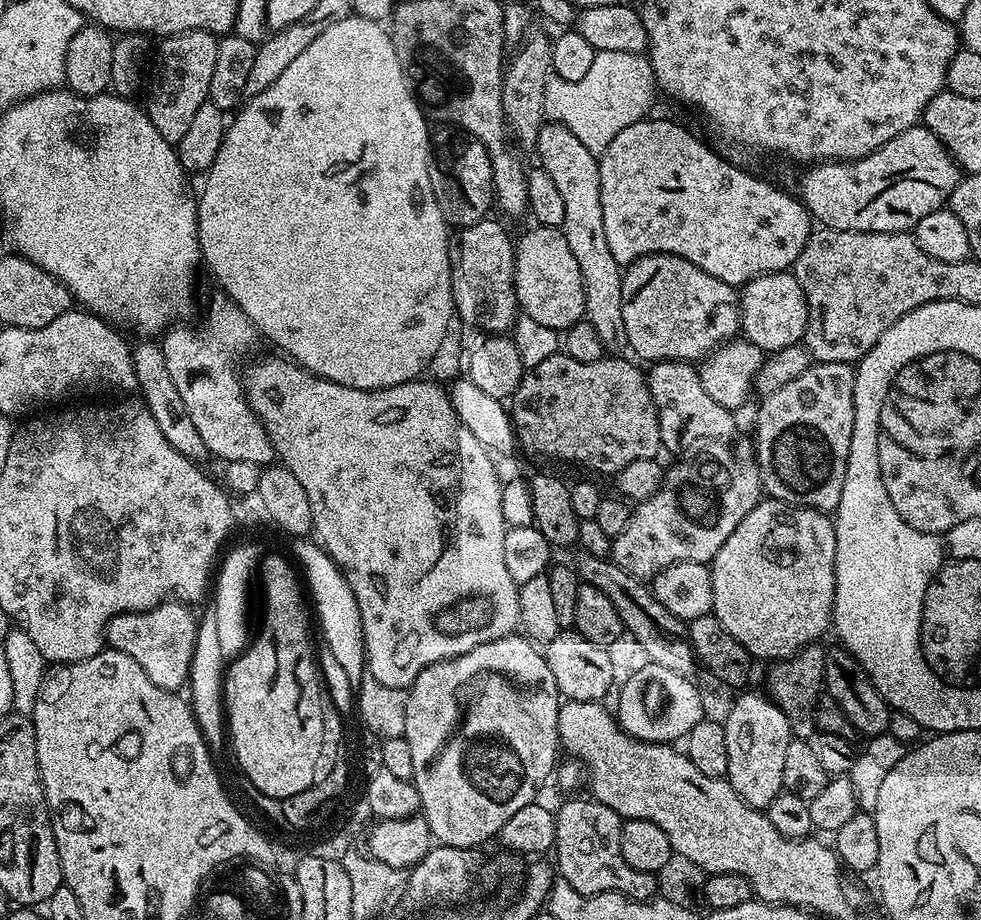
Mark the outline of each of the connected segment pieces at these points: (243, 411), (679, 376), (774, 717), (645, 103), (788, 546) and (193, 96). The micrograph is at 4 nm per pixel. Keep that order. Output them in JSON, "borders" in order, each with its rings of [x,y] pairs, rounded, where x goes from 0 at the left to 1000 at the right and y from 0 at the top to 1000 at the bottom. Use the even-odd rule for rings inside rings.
{"borders":[[[[220,320],[220,323],[212,330],[212,340],[208,343],[208,349],[205,350],[204,357],[183,357],[188,354],[176,354],[166,362],[165,377],[167,380],[167,388],[169,389],[169,402],[173,402],[173,411],[177,411],[177,420],[181,424],[182,430],[186,432],[186,438],[189,439],[194,454],[198,458],[198,464],[202,466],[202,472],[206,472],[206,480],[210,480],[213,492],[217,497],[221,496],[225,502],[255,502],[264,507],[273,507],[281,500],[281,491],[277,487],[275,476],[271,472],[271,467],[267,463],[267,459],[259,450],[259,446],[253,440],[253,432],[249,429],[249,420],[246,410],[241,409],[241,387],[249,387],[257,377],[260,376],[261,370],[263,371],[263,362],[261,355],[255,351],[251,346],[251,341],[247,341],[247,337],[241,329],[227,320]]],[[[670,391],[660,401],[661,423],[667,433],[671,446],[671,467],[676,490],[693,491],[700,483],[709,483],[713,478],[742,478],[750,470],[751,449],[745,443],[728,437],[728,433],[716,421],[713,403],[696,391]]],[[[778,751],[762,752],[746,765],[746,775],[737,779],[740,821],[743,829],[742,853],[767,878],[782,880],[785,872],[799,860],[797,836],[801,811],[809,802],[801,776]]],[[[618,54],[609,57],[601,72],[601,80],[597,80],[597,85],[589,85],[589,89],[577,89],[564,82],[560,86],[555,103],[555,125],[560,132],[577,137],[577,141],[589,146],[589,154],[593,154],[597,163],[611,167],[618,159],[622,159],[627,148],[638,141],[638,137],[662,125],[661,116],[664,115],[668,104],[671,104],[671,97],[665,79],[665,70],[660,60],[634,54]]],[[[776,542],[775,547],[769,550],[769,554],[765,554],[765,559],[760,559],[760,563],[756,563],[756,567],[752,567],[748,580],[744,580],[744,585],[740,585],[740,589],[736,589],[736,598],[732,598],[732,602],[728,602],[724,616],[728,633],[728,654],[725,668],[730,670],[732,676],[736,676],[736,680],[740,680],[740,685],[744,689],[748,689],[748,693],[752,693],[752,698],[756,698],[762,712],[772,718],[801,717],[810,709],[817,709],[824,700],[835,697],[836,690],[840,686],[845,686],[848,677],[850,646],[852,645],[852,571],[847,560],[835,557],[833,552],[815,552],[811,548],[802,548],[796,543]]],[[[182,35],[179,39],[166,40],[162,45],[163,53],[160,57],[158,53],[154,62],[145,116],[161,146],[165,146],[173,158],[178,159],[189,148],[202,115],[213,112],[214,85],[218,80],[218,66],[222,59],[220,46],[221,40],[214,35]]]]}

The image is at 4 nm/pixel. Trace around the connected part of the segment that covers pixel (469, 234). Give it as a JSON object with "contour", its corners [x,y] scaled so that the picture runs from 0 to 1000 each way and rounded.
{"contour":[[[494,237],[483,241],[474,248],[465,248],[460,253],[457,262],[457,279],[459,280],[459,311],[461,312],[461,334],[464,342],[473,352],[478,352],[481,357],[490,357],[493,363],[514,363],[519,359],[518,355],[525,350],[526,343],[528,345],[528,332],[526,328],[526,312],[524,311],[524,289],[526,288],[526,267],[523,258],[518,258],[518,252],[509,243],[508,240],[502,239],[503,237]]]}

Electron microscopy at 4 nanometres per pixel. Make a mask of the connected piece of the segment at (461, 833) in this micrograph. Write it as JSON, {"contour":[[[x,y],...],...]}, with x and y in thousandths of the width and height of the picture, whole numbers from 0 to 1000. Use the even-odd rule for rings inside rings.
{"contour":[[[530,689],[513,691],[504,698],[495,698],[491,702],[483,702],[475,711],[462,717],[452,717],[438,723],[415,749],[416,762],[414,763],[414,789],[412,790],[412,804],[418,811],[418,821],[422,824],[422,841],[420,851],[424,853],[428,864],[428,877],[433,893],[436,895],[439,912],[455,920],[468,922],[488,923],[497,912],[509,910],[512,898],[532,880],[532,876],[543,873],[547,868],[546,860],[554,854],[564,842],[568,834],[567,821],[572,821],[573,814],[569,802],[569,772],[573,758],[569,746],[565,741],[565,733],[561,733],[558,712],[543,697]]]}

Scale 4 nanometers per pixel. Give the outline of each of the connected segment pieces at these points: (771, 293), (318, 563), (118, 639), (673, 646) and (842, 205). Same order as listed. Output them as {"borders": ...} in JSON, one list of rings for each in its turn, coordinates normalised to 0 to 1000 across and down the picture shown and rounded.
{"borders":[[[[786,296],[757,310],[754,324],[754,361],[757,368],[769,372],[780,385],[796,383],[801,376],[817,373],[824,349],[822,320],[806,296]]],[[[301,584],[298,588],[297,605],[303,614],[310,617],[310,630],[318,653],[320,665],[324,667],[326,683],[330,693],[330,702],[338,708],[360,748],[366,747],[368,737],[373,733],[374,713],[369,689],[368,665],[365,663],[364,651],[357,641],[347,617],[336,607],[331,597],[319,586]]],[[[168,654],[148,665],[120,667],[110,677],[109,703],[137,715],[137,720],[149,728],[149,737],[153,737],[157,746],[182,753],[183,747],[187,749],[193,742],[199,709],[202,674],[200,670],[196,671],[195,664],[197,662],[191,655]]],[[[592,598],[587,602],[587,625],[594,634],[614,641],[614,646],[618,646],[618,650],[626,654],[626,663],[630,663],[630,672],[634,672],[637,688],[648,695],[649,702],[659,711],[656,713],[690,733],[704,736],[707,732],[705,729],[712,726],[712,718],[705,698],[699,690],[698,675],[683,667],[683,663],[679,663],[679,659],[675,659],[675,654],[665,648],[664,638],[657,632],[638,624],[638,620],[634,620],[634,615],[627,613],[623,607],[607,605]]],[[[941,137],[924,141],[919,146],[915,146],[915,150],[907,150],[907,154],[903,154],[903,159],[883,167],[878,174],[845,174],[843,176],[832,176],[821,183],[824,184],[821,185],[820,192],[815,196],[814,216],[833,245],[849,248],[855,252],[930,252],[934,243],[940,241],[940,237],[944,237],[944,233],[952,233],[952,228],[965,223],[966,214],[975,205],[975,199],[981,195],[981,184],[971,174],[970,168],[966,166],[962,155],[948,140]]]]}

